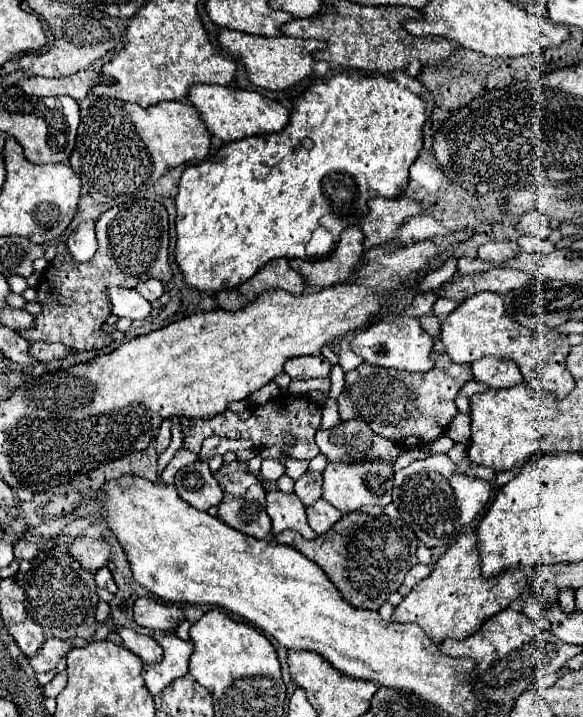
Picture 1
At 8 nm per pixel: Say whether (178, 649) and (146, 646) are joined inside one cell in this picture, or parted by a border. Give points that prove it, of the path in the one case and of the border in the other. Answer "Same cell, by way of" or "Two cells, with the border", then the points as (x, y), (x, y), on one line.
Two cells, with the border (144, 663), (149, 665), (156, 665), (159, 664), (163, 658), (162, 647), (159, 645), (159, 642), (157, 640), (154, 640), (152, 634)

